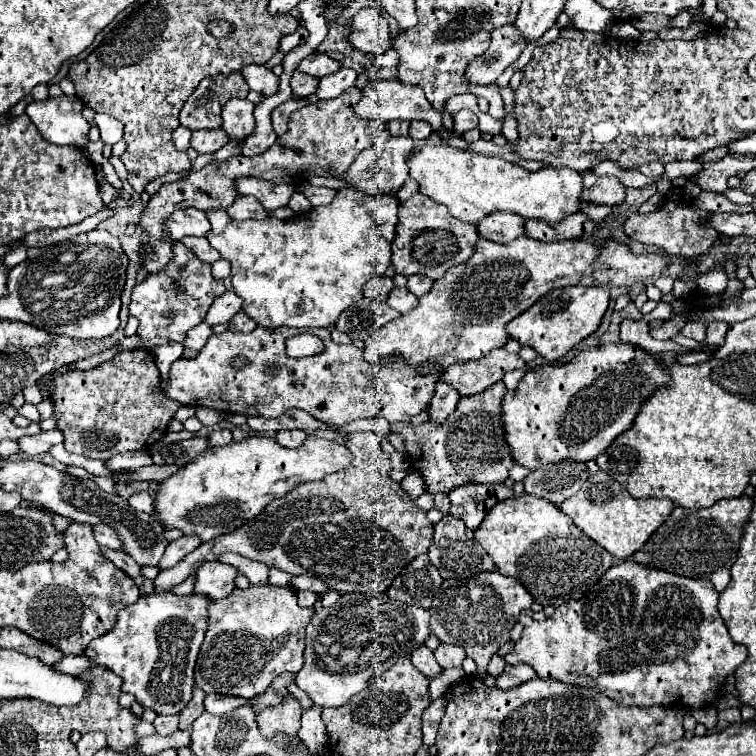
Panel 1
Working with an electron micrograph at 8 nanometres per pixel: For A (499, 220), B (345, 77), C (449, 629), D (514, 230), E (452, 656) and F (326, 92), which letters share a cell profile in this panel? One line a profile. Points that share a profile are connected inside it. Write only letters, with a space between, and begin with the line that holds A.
A D
B F
C
E

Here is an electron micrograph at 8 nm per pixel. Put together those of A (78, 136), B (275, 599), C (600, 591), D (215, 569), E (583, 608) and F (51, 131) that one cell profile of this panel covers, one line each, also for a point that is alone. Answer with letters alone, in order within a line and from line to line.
A F
B
C E
D

